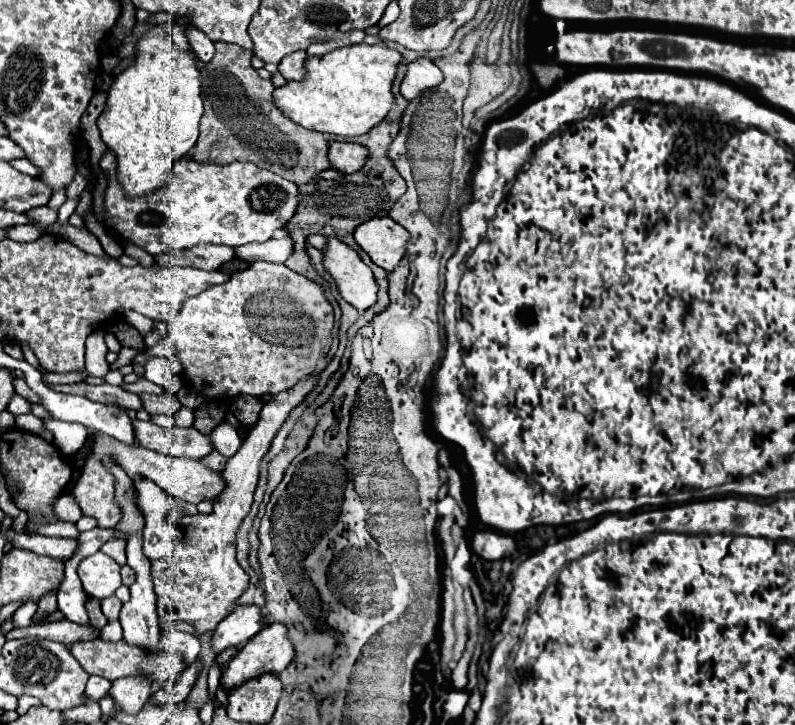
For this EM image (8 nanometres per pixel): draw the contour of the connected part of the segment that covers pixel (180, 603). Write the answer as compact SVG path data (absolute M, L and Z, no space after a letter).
M311 374L307 380L301 380L291 390L273 396L273 400L263 406L257 424L243 440L237 454L227 460L227 466L221 474L223 480L227 480L227 488L223 488L219 500L215 500L213 512L183 516L177 524L179 536L175 540L175 552L163 560L151 562L161 622L183 620L195 628L195 634L205 634L215 630L223 616L237 606L237 600L249 586L249 576L235 560L235 532L253 504L253 492L259 478L259 460L269 450L269 444L285 422L287 414L311 392L315 384L317 374Z

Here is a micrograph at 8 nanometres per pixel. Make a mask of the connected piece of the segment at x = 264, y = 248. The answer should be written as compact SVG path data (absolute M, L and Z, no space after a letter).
M283 236L283 238L271 238L261 244L247 244L243 248L235 248L235 254L245 262L255 262L255 260L285 262L291 250L293 250L293 242L289 240L289 236Z

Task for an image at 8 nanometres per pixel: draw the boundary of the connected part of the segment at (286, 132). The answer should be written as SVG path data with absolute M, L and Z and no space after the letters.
M215 42L213 60L201 70L205 114L201 118L201 136L191 152L191 160L199 164L231 164L237 160L253 162L295 184L305 184L313 180L319 170L329 168L329 142L323 134L287 120L287 116L273 106L273 84L255 72L251 56L253 52L241 46Z

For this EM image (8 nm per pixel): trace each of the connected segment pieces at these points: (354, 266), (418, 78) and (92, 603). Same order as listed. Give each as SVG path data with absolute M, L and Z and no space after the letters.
M327 238L323 266L337 284L339 294L359 312L377 302L377 282L357 252L337 238Z
M417 58L417 60L407 64L407 70L405 70L405 76L403 76L399 90L401 90L403 98L413 100L423 90L437 86L441 80L443 80L441 70L429 58Z
M89 598L89 600L87 600L87 612L89 612L89 624L91 624L91 626L95 626L95 628L103 628L103 626L107 624L107 618L105 618L103 612L101 612L99 600Z

